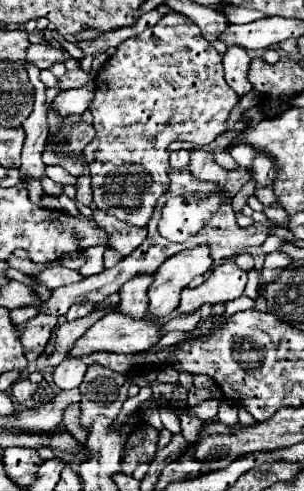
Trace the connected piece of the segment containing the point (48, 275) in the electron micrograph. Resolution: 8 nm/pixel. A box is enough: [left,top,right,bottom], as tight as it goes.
[34,266,82,288]

